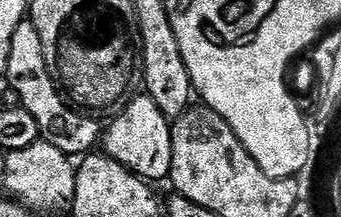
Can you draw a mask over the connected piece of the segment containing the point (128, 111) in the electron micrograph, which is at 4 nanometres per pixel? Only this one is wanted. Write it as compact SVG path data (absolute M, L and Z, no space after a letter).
M138 94L120 115L106 125L102 133L101 148L104 155L119 162L147 182L156 184L155 182L159 180L166 181L172 175L174 162L172 125L150 96Z

